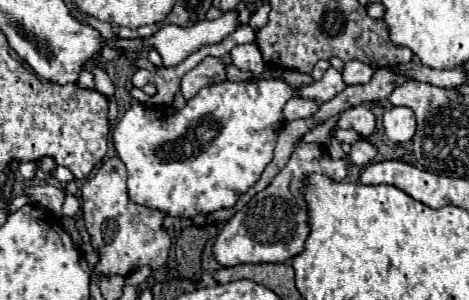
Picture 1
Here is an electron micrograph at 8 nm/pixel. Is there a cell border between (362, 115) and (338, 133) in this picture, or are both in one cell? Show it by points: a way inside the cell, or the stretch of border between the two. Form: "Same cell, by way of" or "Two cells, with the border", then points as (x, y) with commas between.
Two cells, with the border (337, 125), (338, 128), (352, 129), (353, 131), (356, 131), (361, 136), (361, 139)

